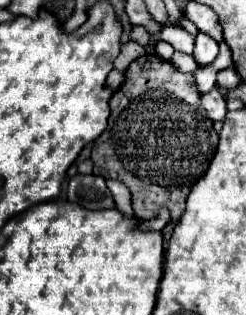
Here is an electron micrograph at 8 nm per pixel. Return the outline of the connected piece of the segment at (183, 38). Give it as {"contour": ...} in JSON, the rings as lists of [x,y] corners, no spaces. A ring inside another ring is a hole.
{"contour":[[[172,25],[162,27],[162,31],[158,35],[150,37],[150,43],[146,45],[146,53],[156,53],[156,43],[158,41],[166,41],[176,51],[182,51],[182,53],[192,53],[194,51],[194,37],[182,27],[172,27]]]}

